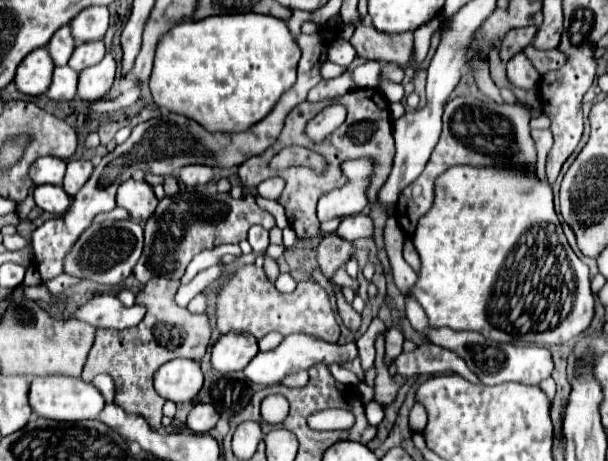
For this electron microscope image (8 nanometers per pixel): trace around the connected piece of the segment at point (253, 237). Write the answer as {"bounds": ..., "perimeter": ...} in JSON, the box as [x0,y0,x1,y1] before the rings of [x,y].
{"bounds":[247,225,269,253],"perimeter":[[[253,225],[249,229],[247,241],[251,243],[251,247],[253,247],[255,253],[265,253],[265,249],[269,245],[269,231],[265,231],[261,225]]]}

